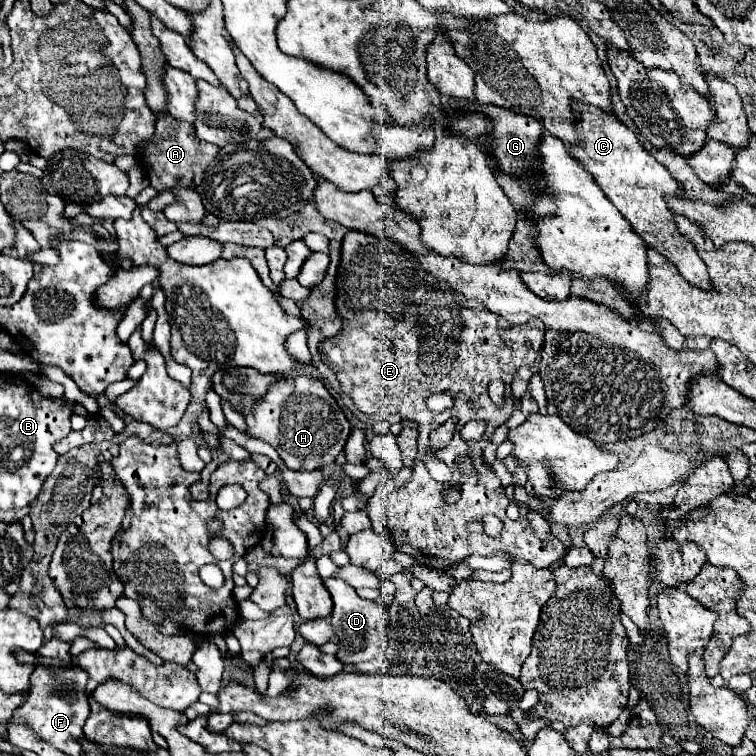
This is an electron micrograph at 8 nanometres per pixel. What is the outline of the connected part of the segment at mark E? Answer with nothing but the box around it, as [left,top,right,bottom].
[318,230,545,466]

